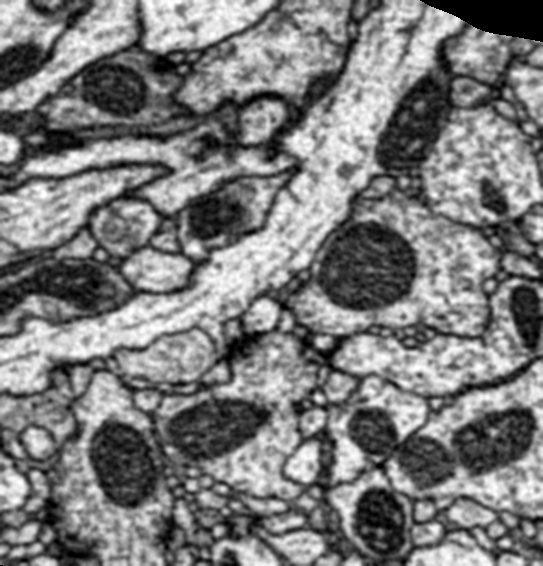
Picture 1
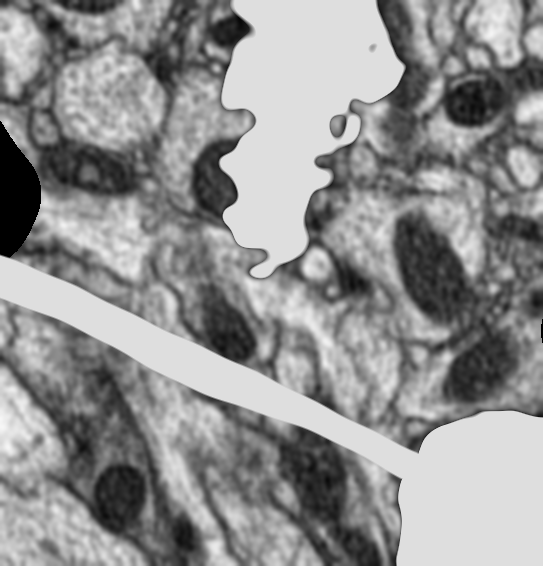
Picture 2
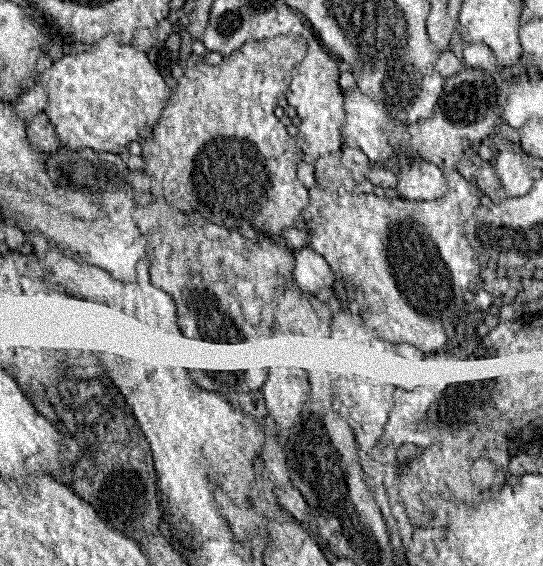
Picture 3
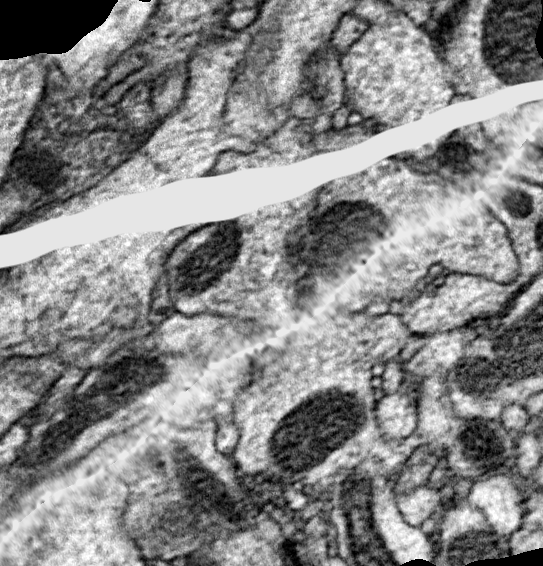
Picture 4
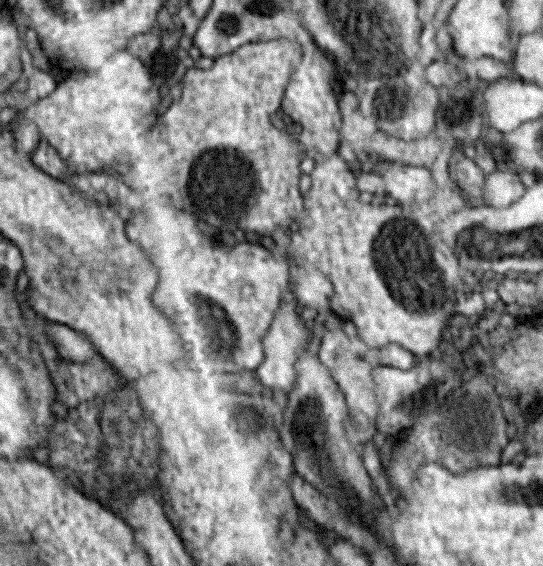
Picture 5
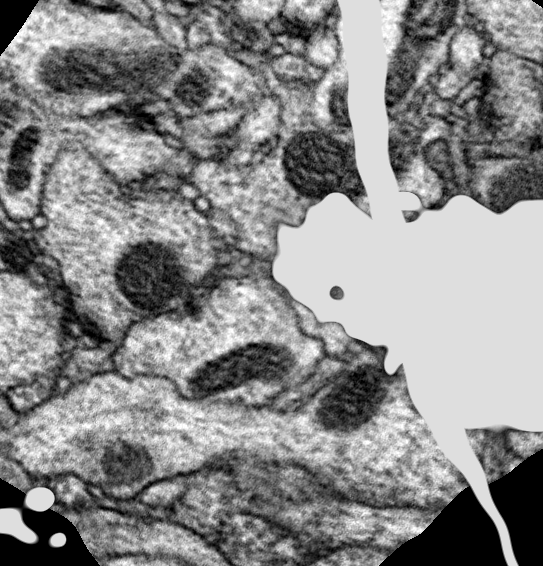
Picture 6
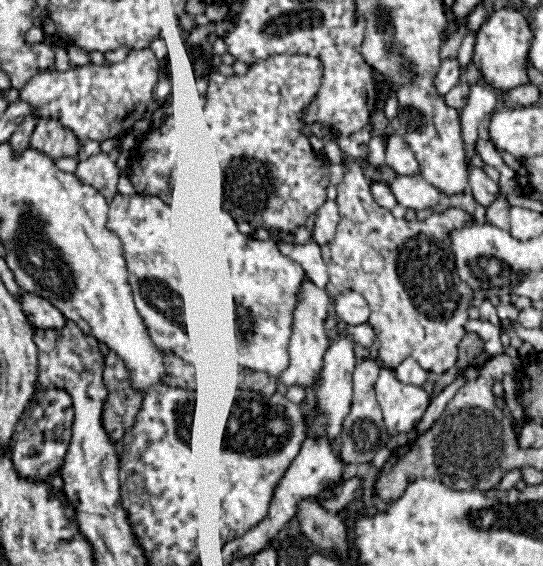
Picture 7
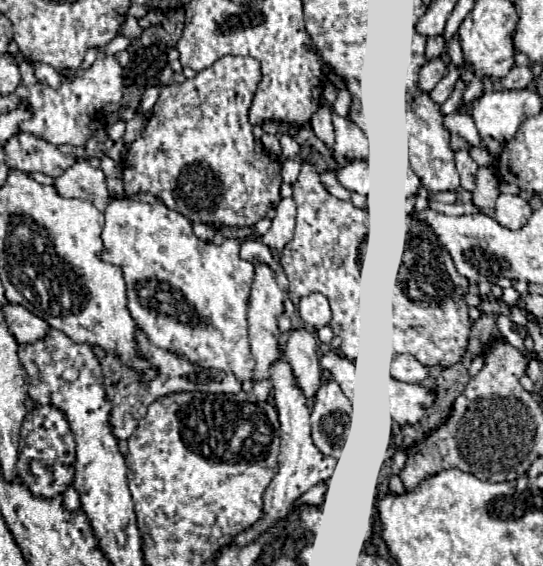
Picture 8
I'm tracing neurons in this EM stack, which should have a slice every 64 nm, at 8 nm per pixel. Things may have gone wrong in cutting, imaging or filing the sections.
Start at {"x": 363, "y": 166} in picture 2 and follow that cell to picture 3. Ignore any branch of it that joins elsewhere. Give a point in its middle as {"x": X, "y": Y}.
{"x": 358, "y": 163}

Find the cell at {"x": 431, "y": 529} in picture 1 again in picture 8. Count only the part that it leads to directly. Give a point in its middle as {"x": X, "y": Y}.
{"x": 519, "y": 78}

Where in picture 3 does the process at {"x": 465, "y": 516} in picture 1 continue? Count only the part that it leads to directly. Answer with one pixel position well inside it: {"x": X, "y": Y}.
{"x": 440, "y": 36}

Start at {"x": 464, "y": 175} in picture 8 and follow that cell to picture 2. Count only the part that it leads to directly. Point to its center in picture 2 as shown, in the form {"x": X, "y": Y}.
{"x": 499, "y": 175}

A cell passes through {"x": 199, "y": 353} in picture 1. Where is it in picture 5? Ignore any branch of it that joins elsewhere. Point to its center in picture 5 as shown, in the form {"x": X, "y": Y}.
{"x": 352, "y": 364}

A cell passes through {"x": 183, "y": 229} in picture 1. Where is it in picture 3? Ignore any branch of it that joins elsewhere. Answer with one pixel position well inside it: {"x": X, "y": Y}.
{"x": 183, "y": 263}

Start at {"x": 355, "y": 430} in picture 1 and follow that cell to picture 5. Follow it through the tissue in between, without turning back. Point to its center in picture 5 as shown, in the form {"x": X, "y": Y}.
{"x": 357, "y": 129}

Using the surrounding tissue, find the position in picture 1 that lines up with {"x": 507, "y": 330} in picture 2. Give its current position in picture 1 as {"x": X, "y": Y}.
{"x": 150, "y": 487}

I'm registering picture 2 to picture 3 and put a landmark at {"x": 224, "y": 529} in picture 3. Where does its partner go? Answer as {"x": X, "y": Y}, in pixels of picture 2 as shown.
{"x": 220, "y": 526}

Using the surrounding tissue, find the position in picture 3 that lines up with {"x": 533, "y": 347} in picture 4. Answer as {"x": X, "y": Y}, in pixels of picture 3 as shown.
{"x": 380, "y": 34}

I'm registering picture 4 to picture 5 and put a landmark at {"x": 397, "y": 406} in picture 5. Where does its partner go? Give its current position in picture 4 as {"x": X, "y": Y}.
{"x": 178, "y": 443}

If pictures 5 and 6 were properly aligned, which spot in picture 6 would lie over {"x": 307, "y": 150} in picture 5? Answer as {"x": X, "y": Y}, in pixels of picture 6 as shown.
{"x": 176, "y": 184}

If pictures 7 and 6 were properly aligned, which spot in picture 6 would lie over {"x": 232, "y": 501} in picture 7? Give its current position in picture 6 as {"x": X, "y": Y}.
{"x": 422, "y": 439}

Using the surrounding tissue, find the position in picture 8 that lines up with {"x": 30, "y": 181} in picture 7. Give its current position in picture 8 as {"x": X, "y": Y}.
{"x": 18, "y": 195}

